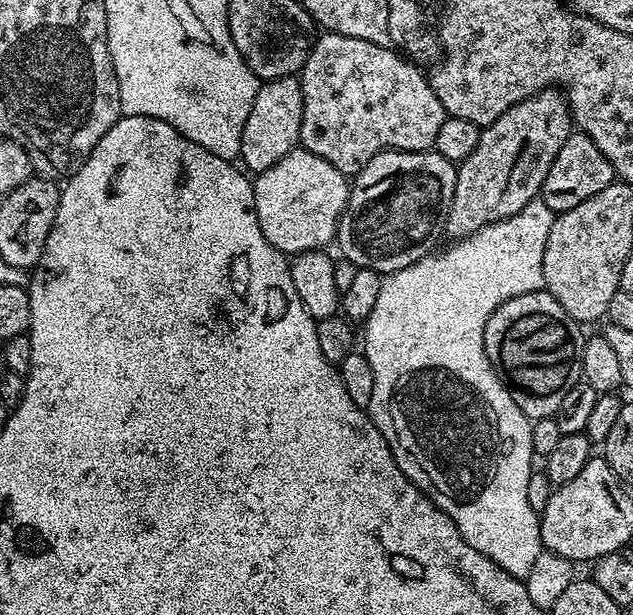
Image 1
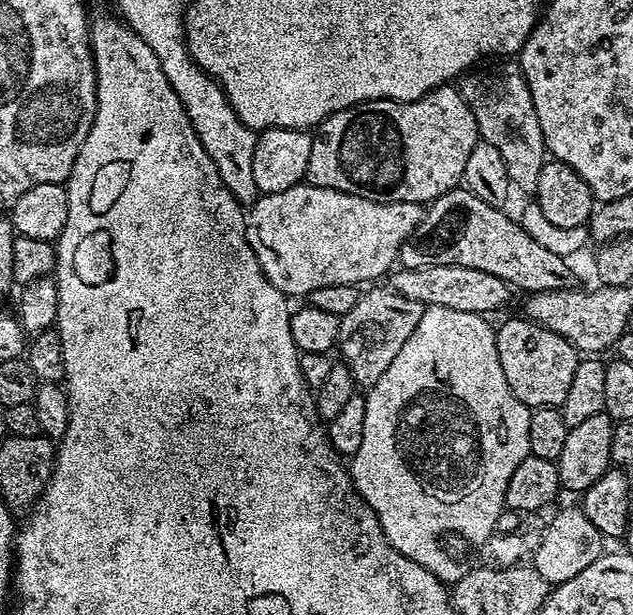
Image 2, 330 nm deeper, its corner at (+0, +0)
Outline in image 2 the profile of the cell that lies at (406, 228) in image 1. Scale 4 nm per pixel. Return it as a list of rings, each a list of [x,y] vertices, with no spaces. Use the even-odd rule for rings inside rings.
[[[454,187],[425,207],[422,222],[418,222],[416,229],[400,247],[399,263],[406,268],[470,266],[478,270],[486,270],[486,274],[494,274],[499,280],[506,281],[513,289],[521,288],[524,294],[577,287],[578,280],[572,273],[571,266],[564,261],[567,259],[561,253],[550,250],[543,239],[532,238],[519,222],[513,217],[511,220],[506,213],[507,211],[490,206],[490,202],[482,202],[482,198],[468,191],[467,187]]]

